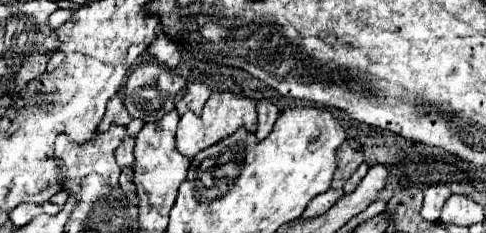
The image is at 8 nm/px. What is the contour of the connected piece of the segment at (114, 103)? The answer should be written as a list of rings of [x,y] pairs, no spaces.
[[[113,96],[109,100],[109,104],[107,104],[107,112],[105,112],[99,128],[107,130],[107,126],[111,126],[111,124],[129,124],[129,120],[131,118],[129,118],[129,114],[127,114],[127,110],[123,106],[123,100],[119,96]]]

